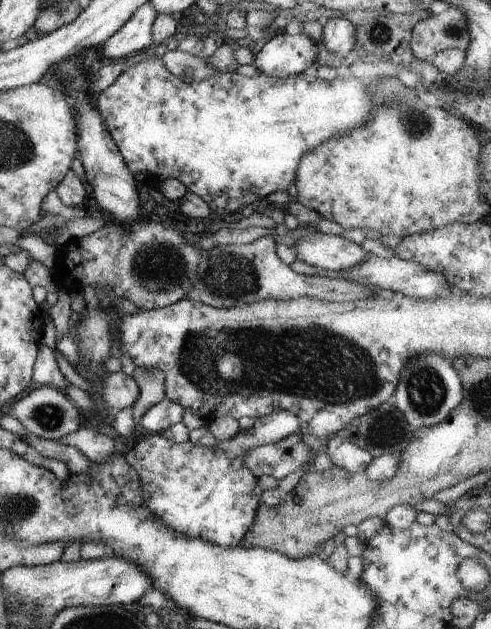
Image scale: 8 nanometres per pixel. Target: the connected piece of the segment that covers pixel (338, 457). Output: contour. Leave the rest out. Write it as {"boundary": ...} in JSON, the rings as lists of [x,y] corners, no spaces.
{"boundary":[[[339,434],[328,438],[327,443],[328,447],[324,452],[329,454],[334,466],[345,469],[351,474],[363,473],[373,460],[368,450],[358,447]]]}

